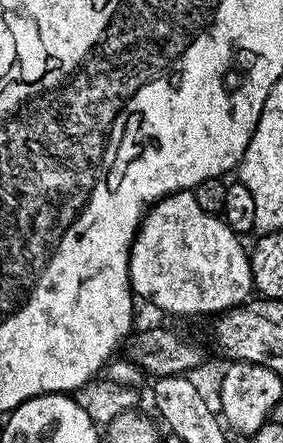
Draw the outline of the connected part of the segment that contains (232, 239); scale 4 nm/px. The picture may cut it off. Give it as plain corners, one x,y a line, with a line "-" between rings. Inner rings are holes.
192,190
171,192
157,200
145,212
140,229
132,239
128,255
128,280
137,297
149,300
156,308
172,316
208,316
227,312
245,303
253,295
249,253
240,245
241,237
219,215
204,213

